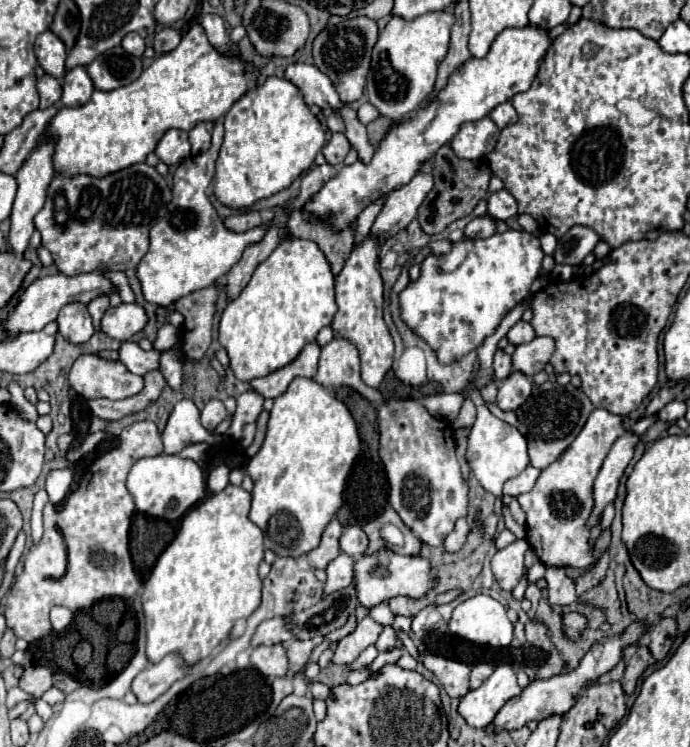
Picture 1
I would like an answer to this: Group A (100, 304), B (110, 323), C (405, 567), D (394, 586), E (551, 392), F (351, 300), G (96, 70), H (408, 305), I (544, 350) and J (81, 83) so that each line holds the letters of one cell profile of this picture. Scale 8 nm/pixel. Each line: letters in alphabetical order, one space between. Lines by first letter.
A
B
C D
E
F
G
H
I
J

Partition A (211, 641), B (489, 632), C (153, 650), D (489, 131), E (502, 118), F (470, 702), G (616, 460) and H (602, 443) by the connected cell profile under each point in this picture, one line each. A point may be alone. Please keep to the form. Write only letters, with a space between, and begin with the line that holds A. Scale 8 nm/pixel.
A C
B
D
E
F
G
H

